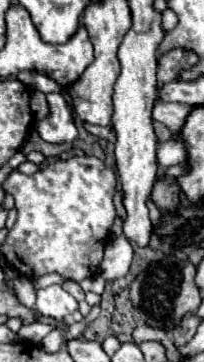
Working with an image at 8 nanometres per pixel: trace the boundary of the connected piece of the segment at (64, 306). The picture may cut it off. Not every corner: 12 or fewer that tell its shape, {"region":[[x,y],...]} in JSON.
{"region":[[61,285],[37,291],[35,309],[65,319],[77,301]]}

